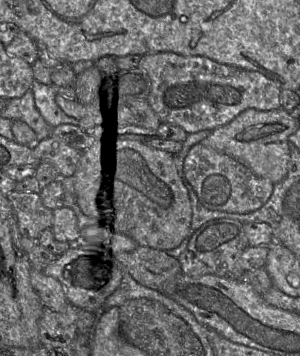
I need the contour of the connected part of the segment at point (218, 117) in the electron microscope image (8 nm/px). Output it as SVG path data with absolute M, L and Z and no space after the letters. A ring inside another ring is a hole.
M161 52L142 56L139 67L151 80L147 102L161 123L179 126L188 134L212 131L228 124L242 111L281 108L279 84L260 72L218 63L205 56Z

